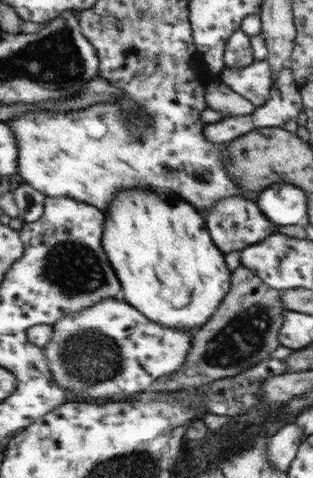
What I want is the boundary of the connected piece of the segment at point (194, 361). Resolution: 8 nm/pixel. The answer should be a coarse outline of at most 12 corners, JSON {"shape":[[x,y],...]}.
{"shape":[[243,265],[194,332],[183,369],[148,390],[238,375],[281,345],[283,291]]}

